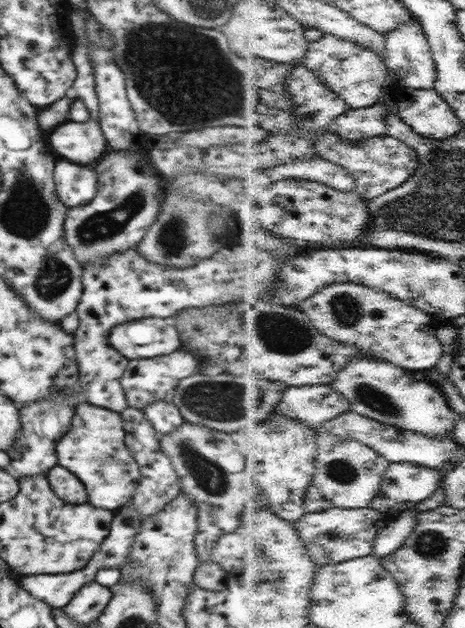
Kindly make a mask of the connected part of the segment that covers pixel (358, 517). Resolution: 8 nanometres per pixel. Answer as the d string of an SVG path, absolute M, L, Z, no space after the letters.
M335 506L324 512L308 513L296 526L310 549L312 559L325 566L374 554L377 535L389 524L386 516L382 511L373 509L373 506L368 508Z

